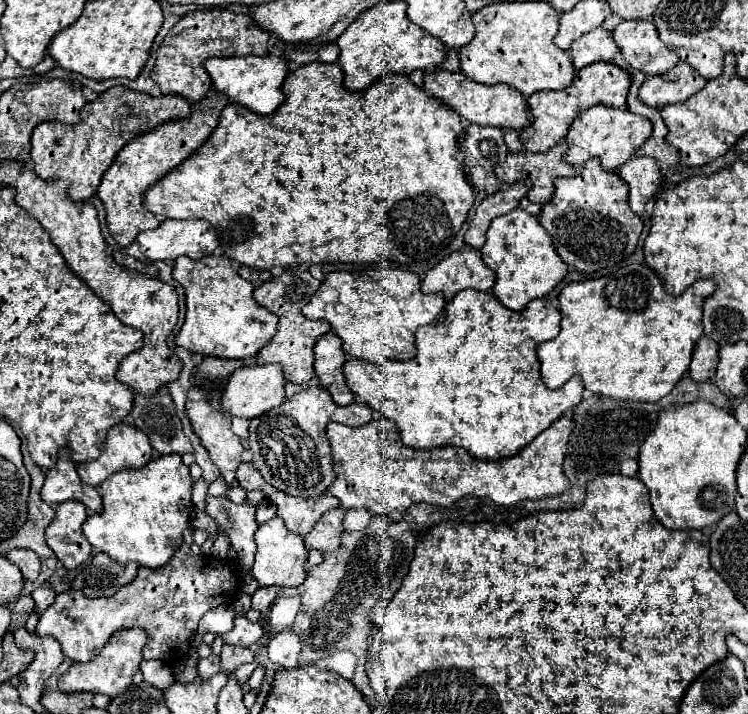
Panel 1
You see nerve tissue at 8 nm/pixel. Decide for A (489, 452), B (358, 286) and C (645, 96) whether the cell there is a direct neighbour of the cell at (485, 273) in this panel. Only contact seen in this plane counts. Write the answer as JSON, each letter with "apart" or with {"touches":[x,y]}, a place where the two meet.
{"A":{"touches":[465,289]},"B":{"touches":[431,292]},"C":"apart"}

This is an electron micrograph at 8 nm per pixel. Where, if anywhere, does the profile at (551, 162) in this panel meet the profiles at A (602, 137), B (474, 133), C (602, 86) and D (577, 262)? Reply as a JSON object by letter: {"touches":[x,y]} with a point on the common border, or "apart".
{"A":{"touches":[569,163]},"B":{"touches":[495,173]},"C":{"touches":[542,151]},"D":{"touches":[554,184]}}

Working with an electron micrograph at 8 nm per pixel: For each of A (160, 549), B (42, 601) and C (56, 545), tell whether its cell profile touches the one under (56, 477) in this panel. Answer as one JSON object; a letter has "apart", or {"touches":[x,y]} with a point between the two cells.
{"A":{"touches":[101,502]},"B":"apart","C":{"touches":[76,501]}}

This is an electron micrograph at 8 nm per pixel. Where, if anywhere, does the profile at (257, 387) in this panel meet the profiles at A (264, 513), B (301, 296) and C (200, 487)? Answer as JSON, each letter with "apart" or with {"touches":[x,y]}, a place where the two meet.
{"A":"apart","B":{"touches":[277,364]},"C":"apart"}

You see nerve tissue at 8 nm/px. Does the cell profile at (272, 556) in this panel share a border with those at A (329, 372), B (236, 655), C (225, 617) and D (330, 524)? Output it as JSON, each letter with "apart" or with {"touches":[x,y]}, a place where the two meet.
{"A":"apart","B":"apart","C":"apart","D":{"touches":[304,544]}}

